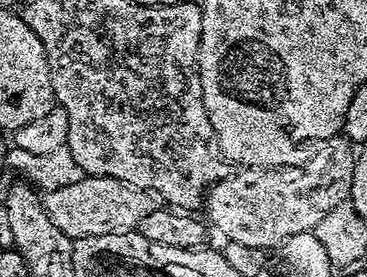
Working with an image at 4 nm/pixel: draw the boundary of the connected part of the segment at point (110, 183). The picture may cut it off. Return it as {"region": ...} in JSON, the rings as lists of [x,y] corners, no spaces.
{"region":[[[84,175],[83,179],[72,185],[43,192],[42,198],[46,213],[54,225],[58,225],[58,229],[62,229],[62,233],[73,241],[139,228],[142,217],[158,207],[157,200],[145,188],[133,187],[130,183],[101,175]]]}

